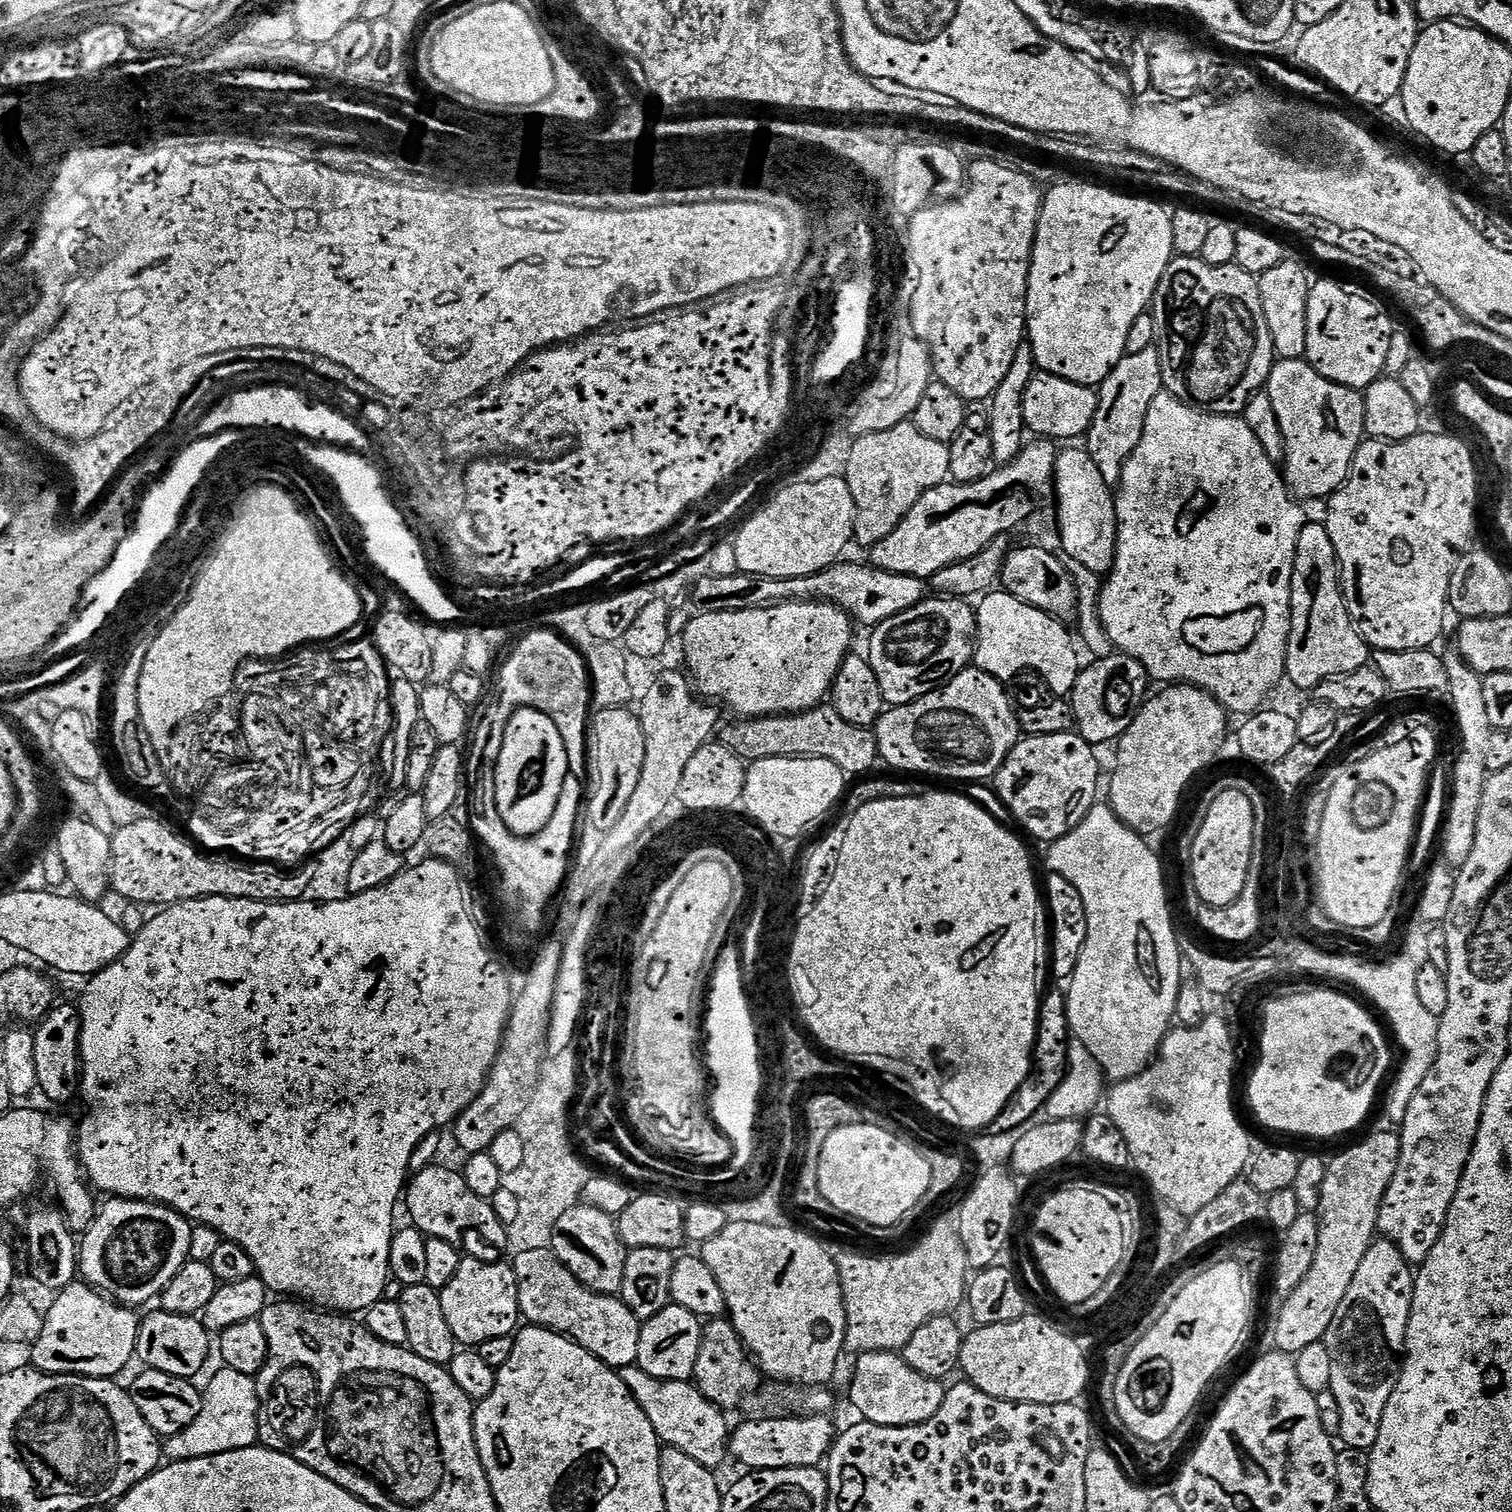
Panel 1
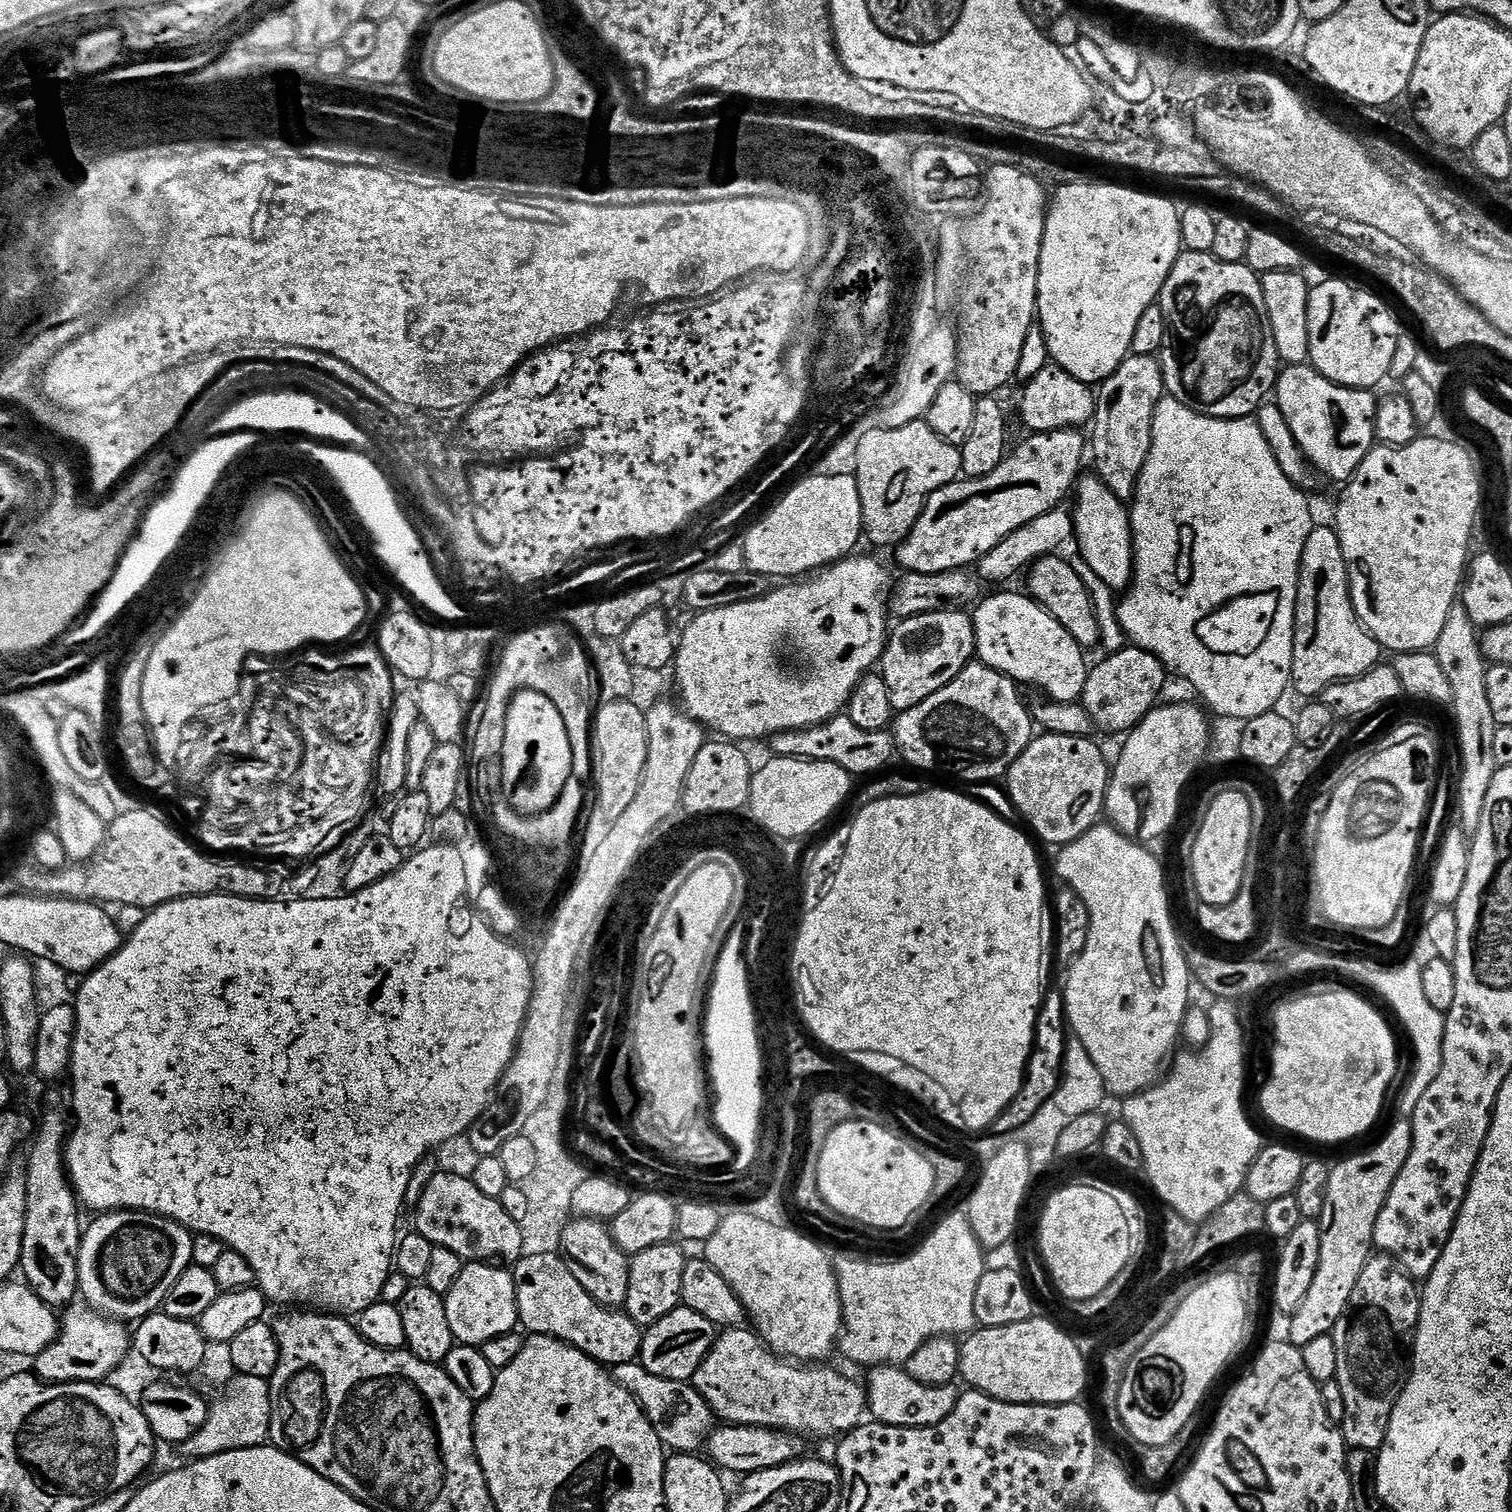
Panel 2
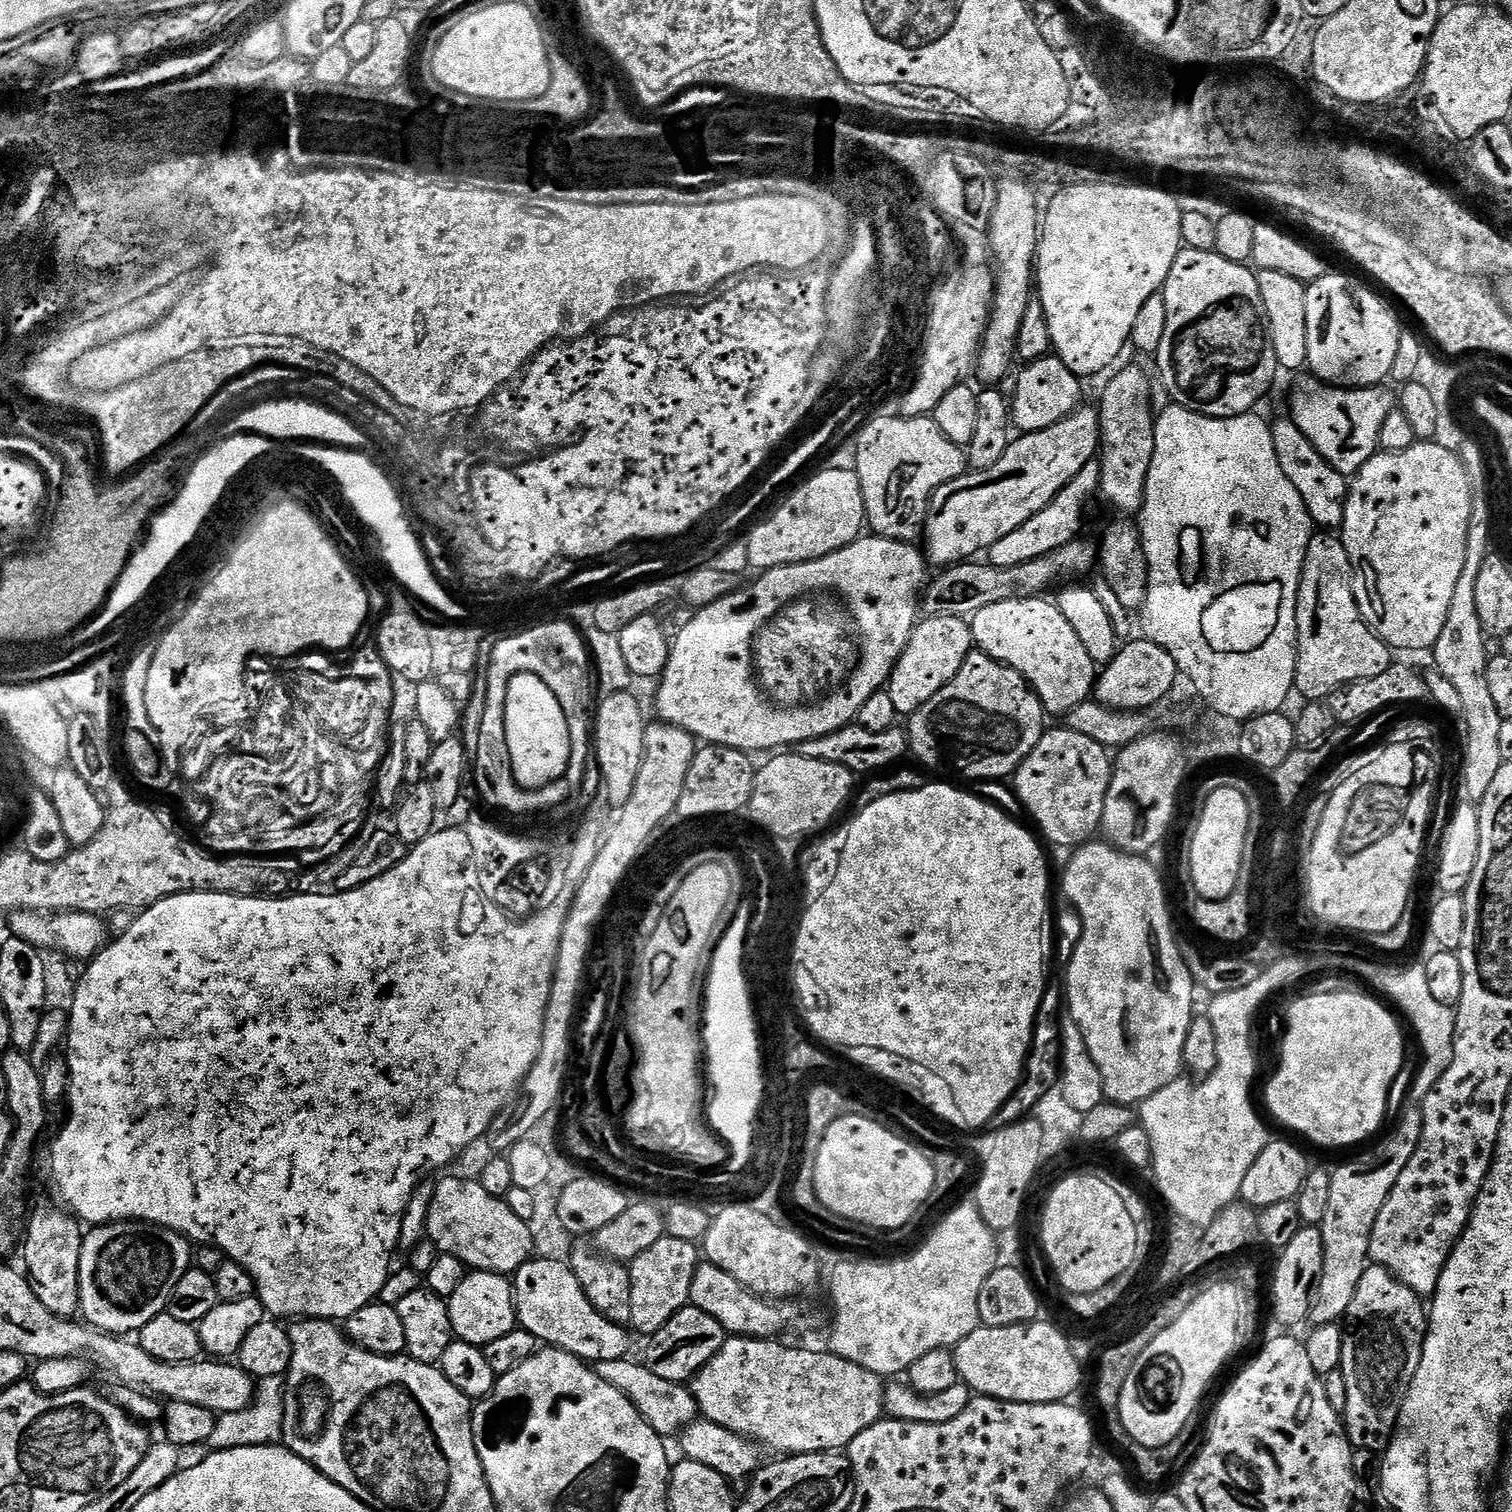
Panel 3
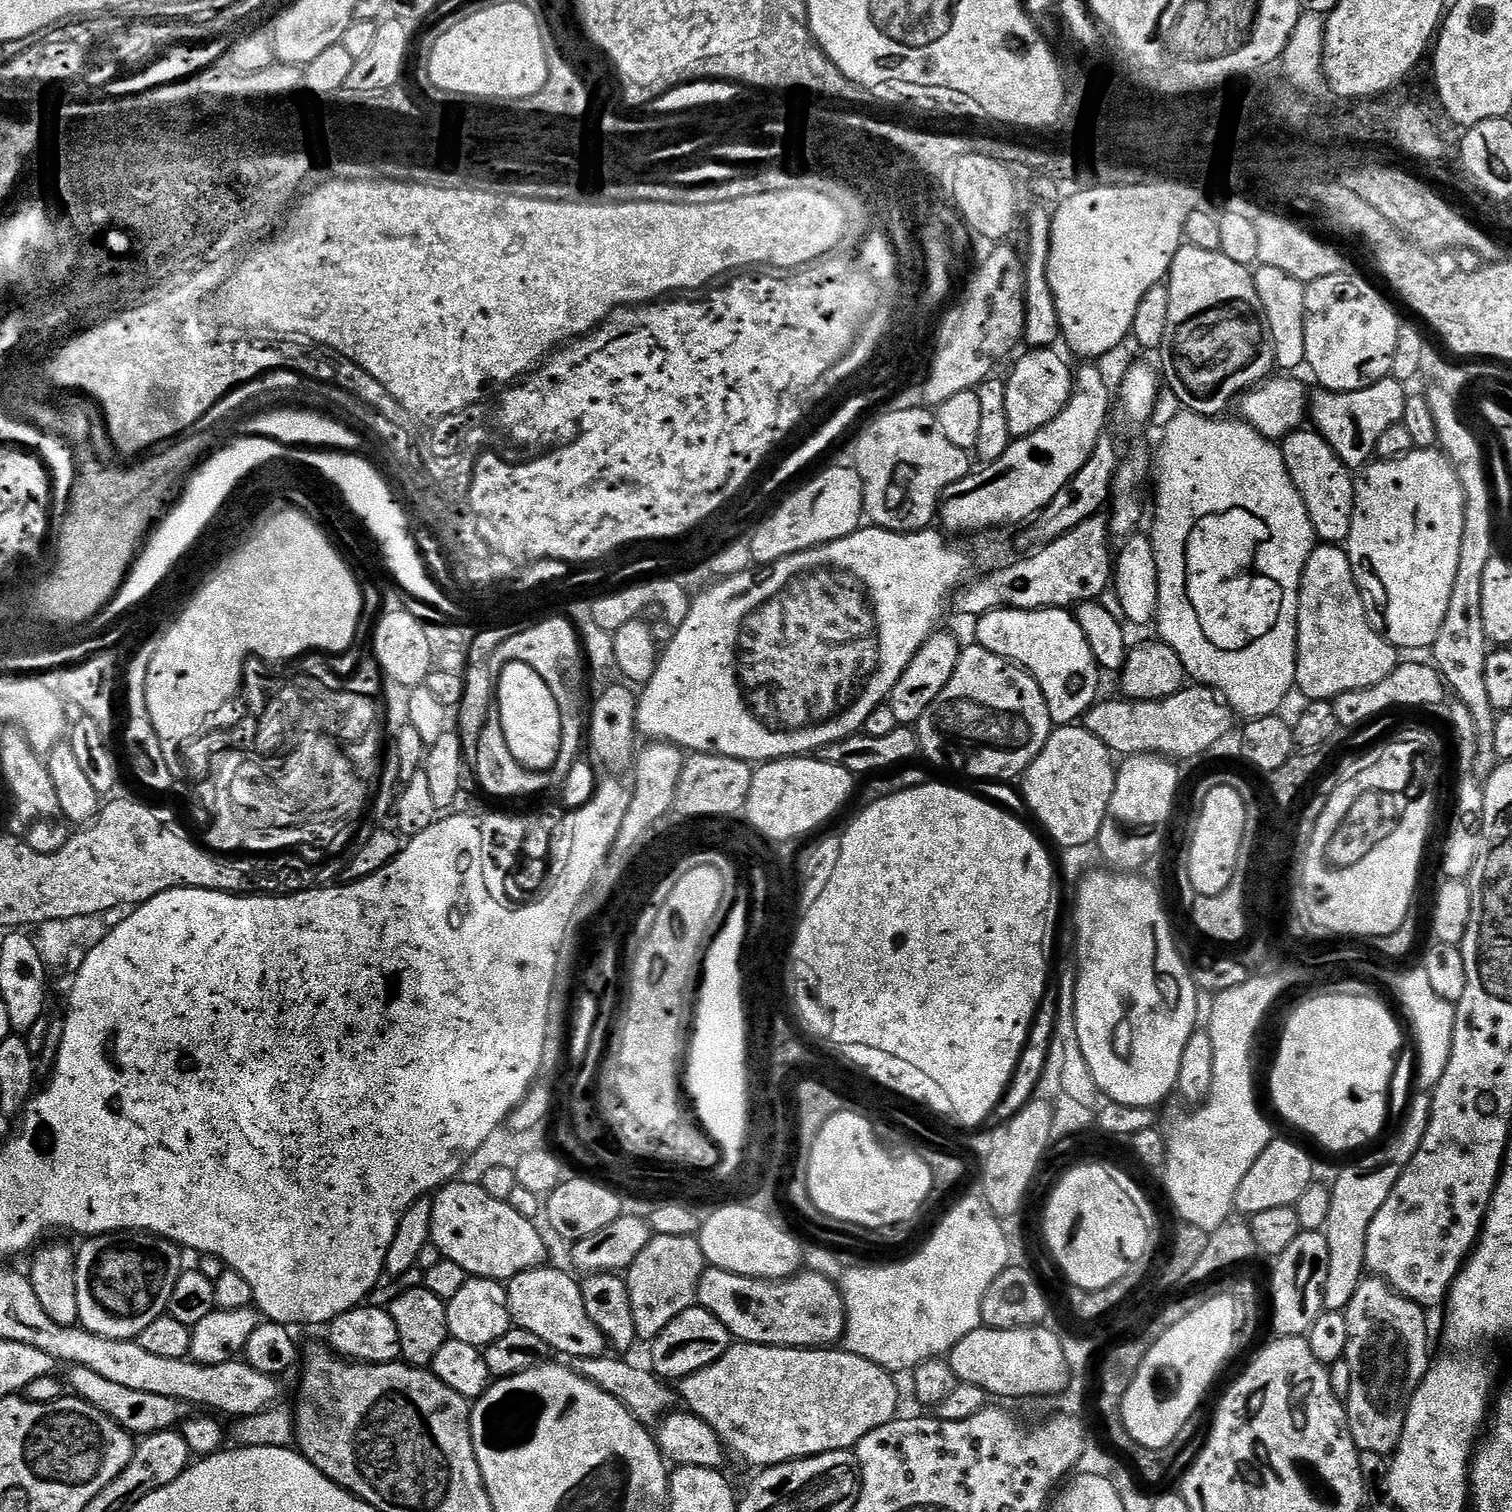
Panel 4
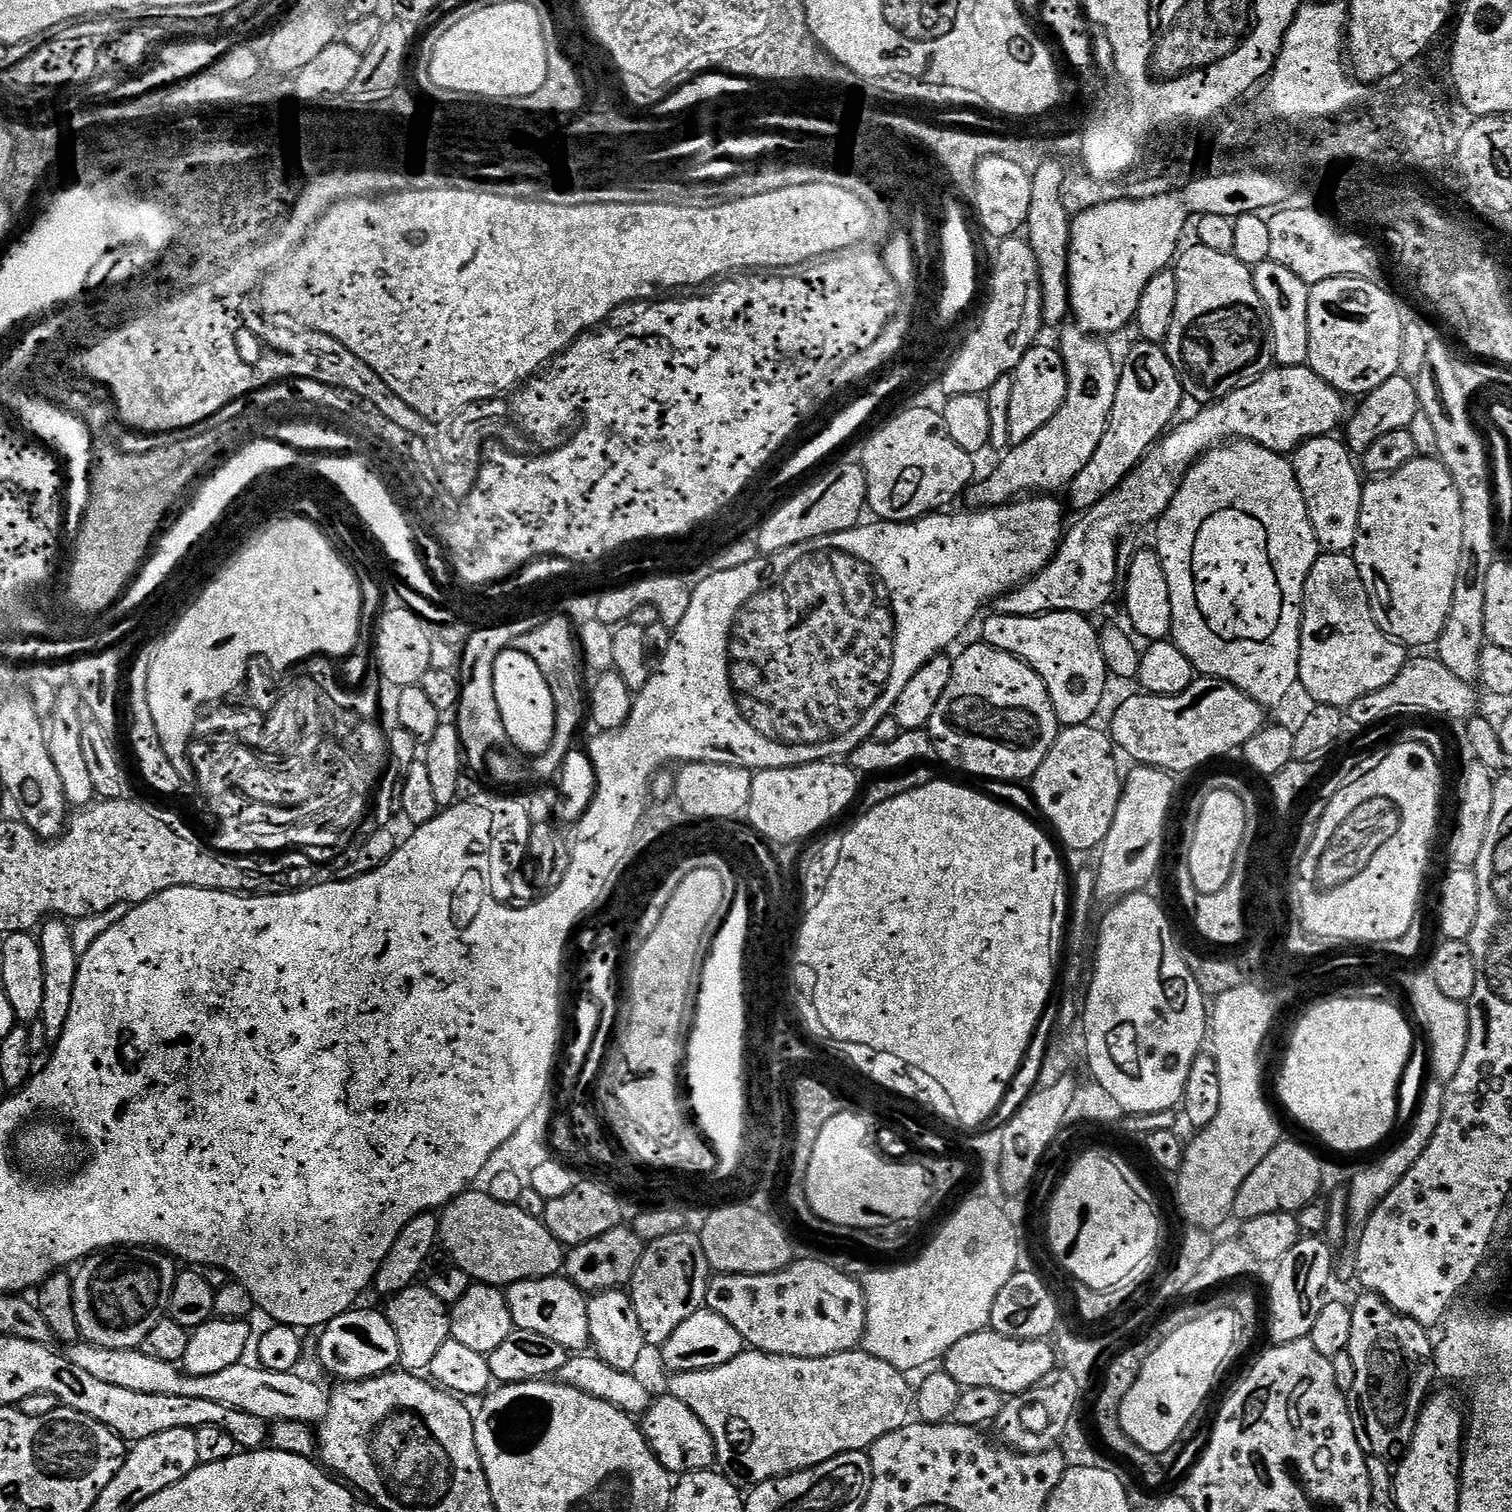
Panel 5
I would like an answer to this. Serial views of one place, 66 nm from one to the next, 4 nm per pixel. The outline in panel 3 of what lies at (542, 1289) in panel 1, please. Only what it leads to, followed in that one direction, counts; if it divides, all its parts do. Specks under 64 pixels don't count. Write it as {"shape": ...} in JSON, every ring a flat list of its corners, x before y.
{"shape":[[527,1260,514,1273,514,1299,519,1327,534,1334,537,1342,561,1348,593,1365,625,1359,632,1348,629,1329,615,1324,590,1304,568,1262,562,1260]]}

